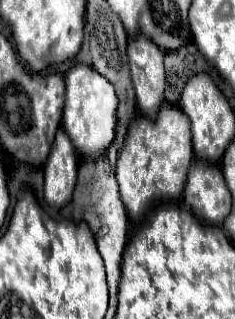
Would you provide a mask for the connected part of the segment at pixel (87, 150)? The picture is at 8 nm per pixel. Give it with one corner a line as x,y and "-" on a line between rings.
74,65
66,73
66,107
62,117
62,129
68,133
72,145
86,159
98,159
112,143
116,135
118,95
108,79
104,79
90,65

